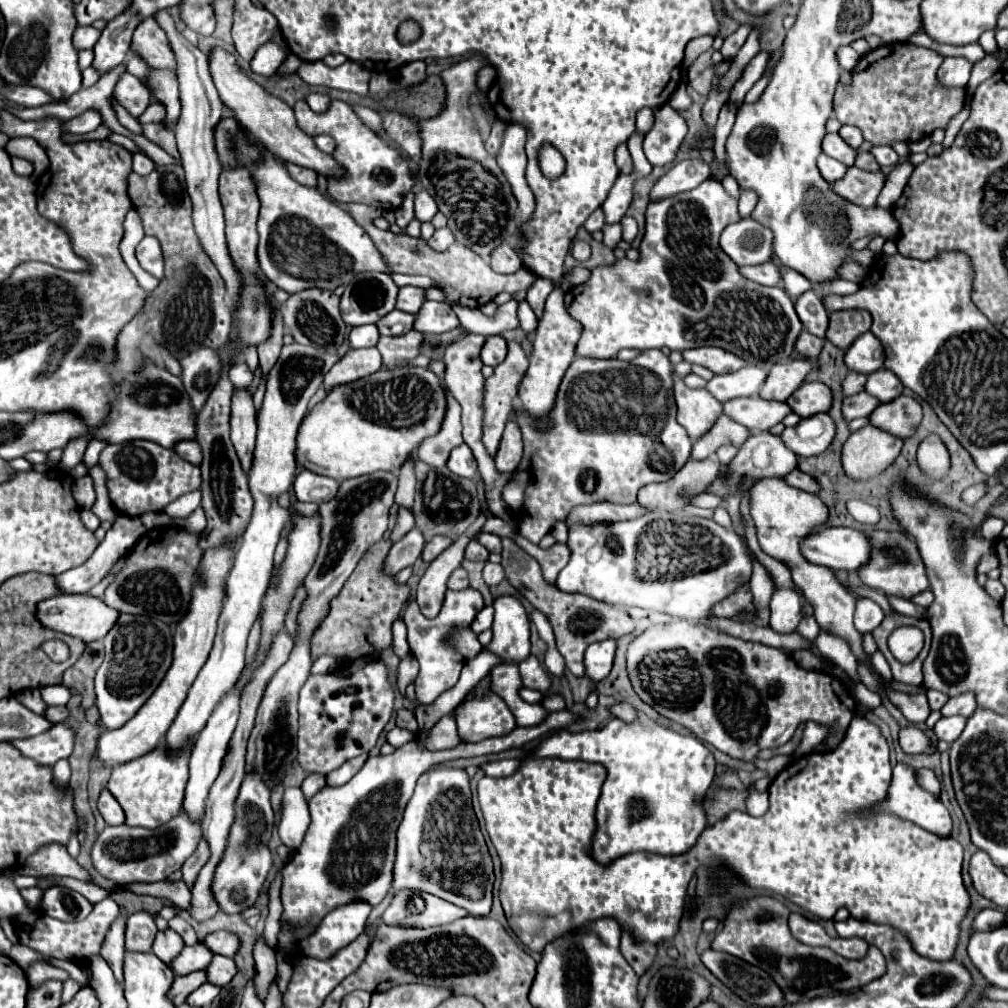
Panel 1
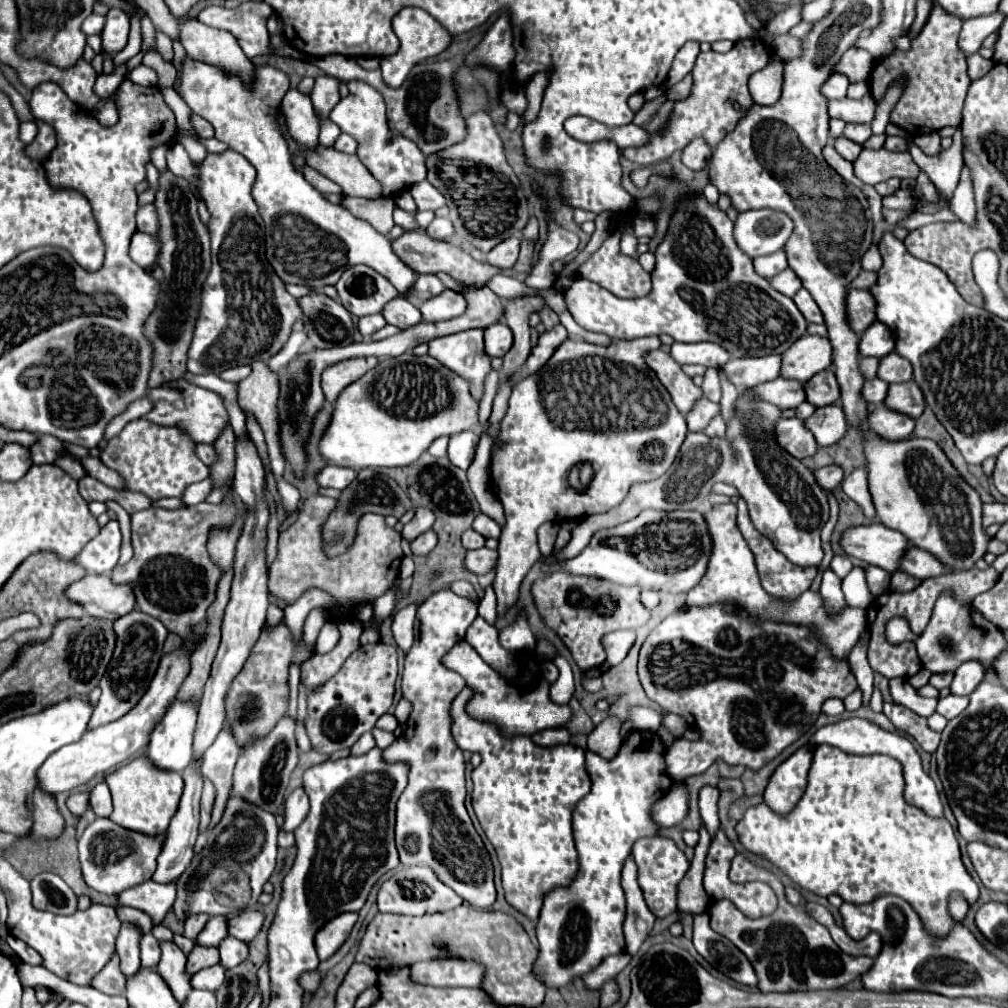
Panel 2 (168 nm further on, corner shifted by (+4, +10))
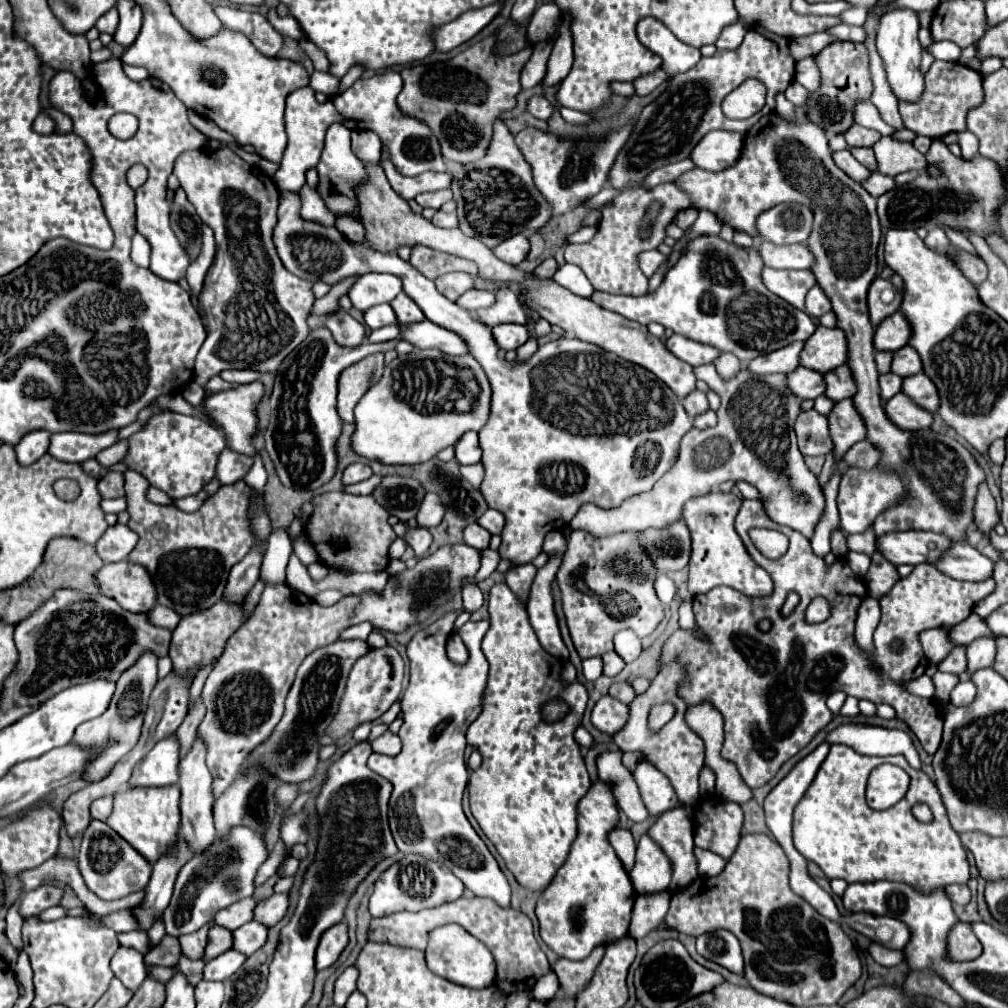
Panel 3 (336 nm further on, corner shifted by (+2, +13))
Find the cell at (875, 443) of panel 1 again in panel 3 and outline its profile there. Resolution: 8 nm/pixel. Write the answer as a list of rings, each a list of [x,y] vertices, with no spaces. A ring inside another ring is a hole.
[[[899,392],[885,404],[887,416],[903,430],[923,430],[933,422],[933,414],[919,404],[915,404],[909,396]]]

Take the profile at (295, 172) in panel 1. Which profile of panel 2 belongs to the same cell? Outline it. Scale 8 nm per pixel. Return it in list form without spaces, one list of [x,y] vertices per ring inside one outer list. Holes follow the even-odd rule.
[[[303,167],[303,177],[315,187],[315,189],[319,189],[319,191],[323,191],[323,193],[341,193],[341,187],[337,187],[337,183],[333,183],[331,179],[327,179],[327,177],[323,177],[319,171],[315,171],[315,169],[311,169],[311,167]]]

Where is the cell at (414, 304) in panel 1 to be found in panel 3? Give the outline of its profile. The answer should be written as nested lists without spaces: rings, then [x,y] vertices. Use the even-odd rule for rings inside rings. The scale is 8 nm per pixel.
[[[449,272],[445,276],[439,276],[435,280],[435,284],[437,284],[437,290],[445,298],[449,298],[451,302],[455,302],[463,292],[467,292],[467,290],[471,290],[475,286],[473,276],[465,274],[465,272]]]

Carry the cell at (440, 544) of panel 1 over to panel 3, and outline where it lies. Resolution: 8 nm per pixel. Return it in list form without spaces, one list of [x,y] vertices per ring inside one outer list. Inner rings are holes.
[[[413,528],[405,534],[405,542],[413,548],[415,556],[421,558],[427,554],[429,546],[431,546],[431,532],[425,528]]]

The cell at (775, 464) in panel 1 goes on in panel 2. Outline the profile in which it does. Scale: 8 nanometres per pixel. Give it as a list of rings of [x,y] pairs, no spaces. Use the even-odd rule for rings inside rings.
[[[779,419],[775,435],[777,443],[781,443],[781,447],[785,447],[785,451],[789,451],[789,455],[795,459],[809,457],[817,451],[817,443],[813,435],[803,427],[801,419]]]

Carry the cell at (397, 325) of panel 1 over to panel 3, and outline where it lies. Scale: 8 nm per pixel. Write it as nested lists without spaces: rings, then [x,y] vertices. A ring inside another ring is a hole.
[[[401,292],[393,302],[391,302],[395,314],[397,314],[397,320],[405,320],[405,322],[399,322],[399,324],[415,324],[415,322],[421,322],[425,316],[423,312],[419,310],[419,306],[405,294]]]

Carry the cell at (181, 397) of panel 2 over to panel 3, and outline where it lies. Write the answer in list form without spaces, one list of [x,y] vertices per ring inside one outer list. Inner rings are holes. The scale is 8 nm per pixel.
[[[253,382],[253,384],[245,384],[245,386],[239,386],[233,390],[225,390],[225,392],[217,392],[213,396],[205,398],[205,408],[199,408],[199,410],[215,420],[215,424],[223,432],[229,448],[243,452],[247,456],[255,456],[257,450],[253,446],[253,438],[261,432],[259,418],[257,418],[257,404],[261,402],[263,396],[265,396],[265,386],[261,382]]]

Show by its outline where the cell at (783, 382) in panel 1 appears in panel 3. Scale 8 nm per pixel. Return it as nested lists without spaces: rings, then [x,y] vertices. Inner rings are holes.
[[[819,326],[811,338],[807,338],[801,352],[801,364],[819,372],[831,372],[847,362],[847,338],[841,328]]]

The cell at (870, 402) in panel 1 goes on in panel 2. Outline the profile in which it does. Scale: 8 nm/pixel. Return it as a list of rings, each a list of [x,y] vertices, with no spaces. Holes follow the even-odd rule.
[[[871,379],[871,381],[865,381],[865,385],[861,389],[861,395],[863,395],[863,399],[867,403],[877,403],[879,405],[885,399],[885,395],[887,395],[887,387],[889,385],[885,381]]]

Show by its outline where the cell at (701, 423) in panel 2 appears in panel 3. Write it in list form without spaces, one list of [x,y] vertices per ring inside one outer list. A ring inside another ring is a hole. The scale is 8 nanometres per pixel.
[[[693,390],[687,394],[687,400],[683,398],[683,408],[687,408],[687,414],[693,418],[705,410],[709,410],[709,404],[707,404],[707,396],[699,390]],[[687,402],[687,404],[685,404]]]

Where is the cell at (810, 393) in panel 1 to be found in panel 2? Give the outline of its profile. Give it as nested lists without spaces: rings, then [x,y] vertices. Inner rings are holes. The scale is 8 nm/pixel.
[[[829,369],[813,375],[813,379],[809,379],[809,383],[805,383],[803,387],[805,387],[805,401],[809,401],[813,407],[833,405],[841,397],[835,373]]]

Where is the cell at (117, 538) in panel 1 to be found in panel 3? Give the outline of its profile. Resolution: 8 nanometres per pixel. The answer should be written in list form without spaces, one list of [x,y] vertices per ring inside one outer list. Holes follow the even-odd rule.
[[[117,522],[115,526],[107,528],[107,532],[99,538],[95,548],[97,548],[97,554],[105,562],[119,562],[129,556],[129,552],[135,548],[137,540],[139,540],[139,536],[129,526]]]

